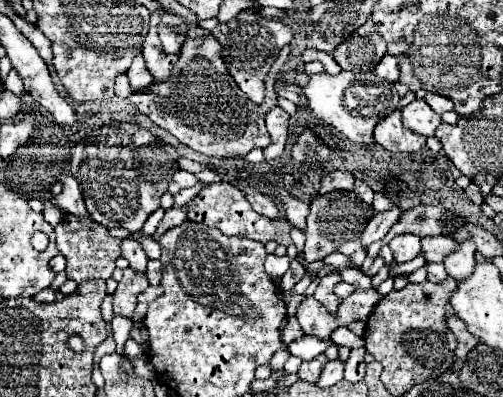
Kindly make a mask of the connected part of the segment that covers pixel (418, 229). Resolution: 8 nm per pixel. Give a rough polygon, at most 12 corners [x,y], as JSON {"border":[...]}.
{"border":[[418,205],[400,215],[382,241],[368,255],[376,258],[392,237],[446,235],[438,219],[446,213],[434,205]]}

